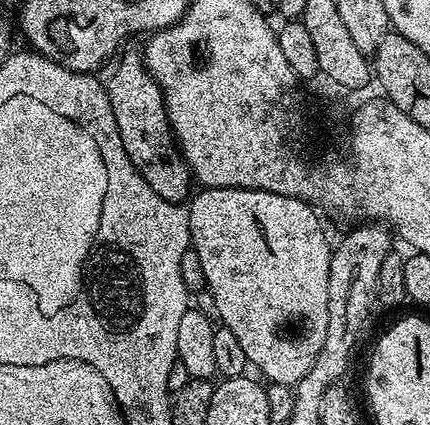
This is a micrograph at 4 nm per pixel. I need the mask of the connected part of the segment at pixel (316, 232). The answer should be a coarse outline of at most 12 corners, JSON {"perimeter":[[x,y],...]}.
{"perimeter":[[191,198],[190,245],[249,366],[326,343],[333,246],[307,201]]}

